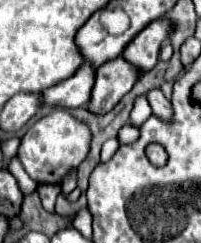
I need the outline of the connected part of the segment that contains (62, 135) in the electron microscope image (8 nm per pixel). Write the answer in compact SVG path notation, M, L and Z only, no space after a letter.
M58 108L40 118L34 126L30 126L30 130L20 140L16 156L32 180L36 180L38 184L58 184L70 168L78 168L78 164L86 158L88 144L90 144L88 126L78 122L64 108L62 110Z

